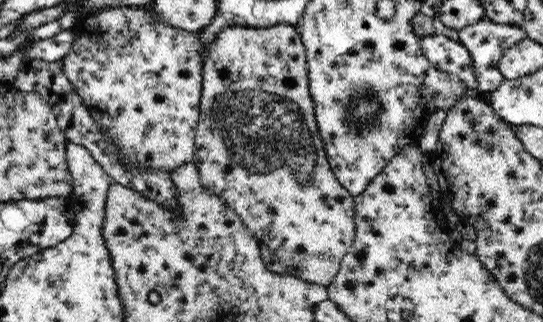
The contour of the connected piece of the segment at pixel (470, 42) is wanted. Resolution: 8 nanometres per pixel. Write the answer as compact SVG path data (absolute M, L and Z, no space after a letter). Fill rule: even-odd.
M485 16L485 18L477 21L475 24L470 24L458 31L458 39L465 48L468 48L473 62L473 73L476 74L478 92L494 92L504 82L504 77L499 69L499 61L503 53L520 40L527 38L525 32L521 32L519 28L505 28L499 26Z

